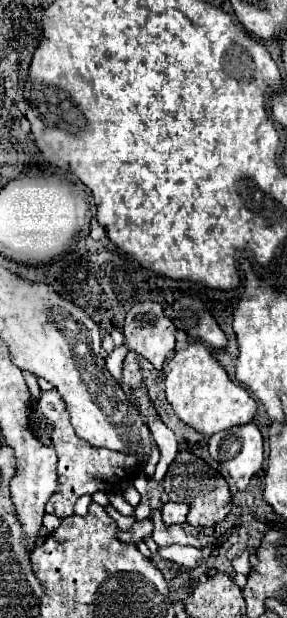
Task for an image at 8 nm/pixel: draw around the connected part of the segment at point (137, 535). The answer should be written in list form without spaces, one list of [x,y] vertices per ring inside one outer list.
[[[151,520],[135,522],[127,532],[121,532],[121,530],[117,532],[117,536],[119,536],[123,542],[133,542],[133,544],[145,540],[145,538],[151,536],[151,534],[153,534],[153,522],[151,522]]]

